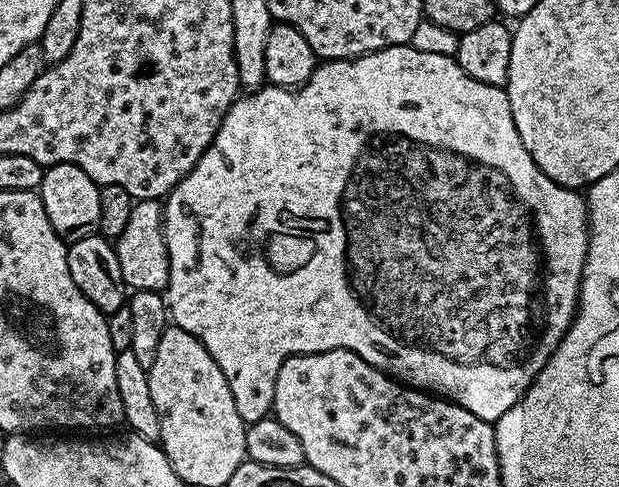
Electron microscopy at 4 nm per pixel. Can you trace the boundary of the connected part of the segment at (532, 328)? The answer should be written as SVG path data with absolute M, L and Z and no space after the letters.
M410 44L407 46L387 46L357 58L333 58L324 60L317 65L315 72L306 80L306 84L295 88L265 84L258 90L237 97L232 107L226 112L214 140L202 152L200 159L187 176L168 193L162 202L164 208L164 239L166 252L170 260L170 276L166 287L166 301L171 321L190 332L210 352L210 356L222 368L222 376L230 384L230 392L234 396L234 408L238 408L238 416L242 416L245 424L251 424L269 417L273 413L274 384L282 364L287 358L296 354L317 354L327 350L353 350L362 360L366 360L375 370L383 370L385 374L417 389L431 392L449 402L474 412L487 422L496 423L530 388L530 384L542 372L542 368L550 360L550 356L560 347L560 342L566 336L572 319L576 316L576 302L580 298L580 281L582 268L588 251L588 203L580 190L571 190L560 186L526 152L522 140L518 136L518 128L514 124L514 116L510 108L508 91L502 86L482 84L482 80L474 80L461 68L453 56L437 56L434 52L418 52Z

